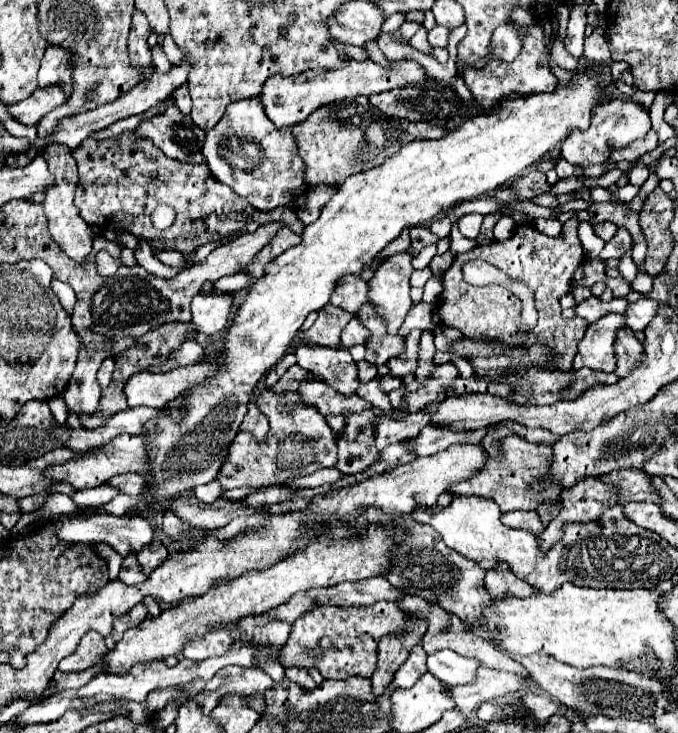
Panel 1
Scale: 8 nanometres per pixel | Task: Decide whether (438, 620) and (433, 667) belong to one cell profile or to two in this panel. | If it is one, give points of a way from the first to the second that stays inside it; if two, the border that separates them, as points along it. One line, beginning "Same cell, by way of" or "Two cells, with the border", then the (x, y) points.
Two cells, with the border (428, 654), (438, 652), (440, 649), (451, 649), (464, 657), (478, 660), (480, 663), (483, 663), (483, 666)

